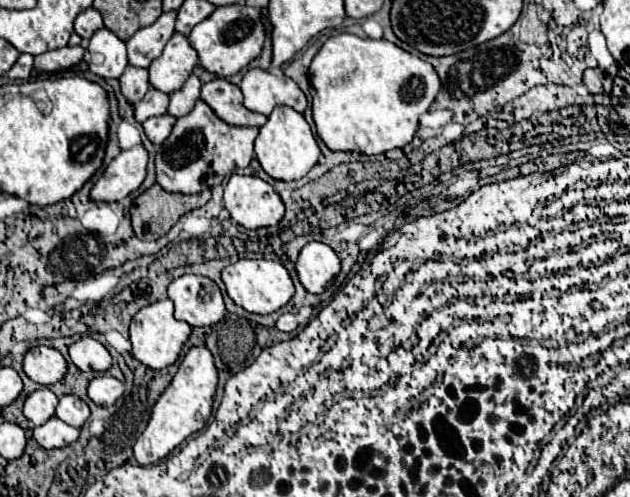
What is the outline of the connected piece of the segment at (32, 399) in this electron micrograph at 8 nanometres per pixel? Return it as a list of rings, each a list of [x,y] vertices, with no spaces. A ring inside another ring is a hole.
[[[48,387],[32,391],[24,401],[24,417],[34,425],[44,425],[50,417],[54,417],[56,399],[58,397]]]

